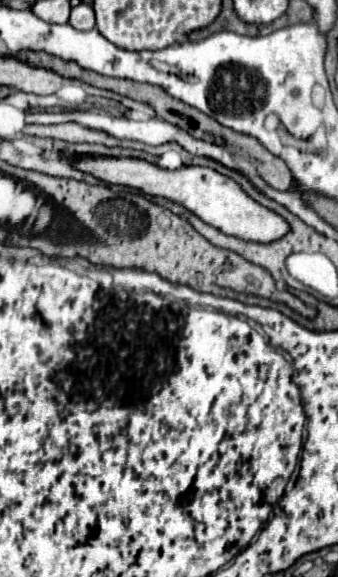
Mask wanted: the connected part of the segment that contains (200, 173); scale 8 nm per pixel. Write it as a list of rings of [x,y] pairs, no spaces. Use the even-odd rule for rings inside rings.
[[[82,158],[82,160],[76,160],[76,168],[90,172],[92,176],[108,184],[138,188],[144,194],[162,196],[172,202],[178,202],[184,208],[188,208],[192,214],[196,214],[200,220],[208,222],[210,226],[216,226],[224,234],[236,236],[248,242],[268,244],[268,242],[280,240],[290,232],[290,224],[280,214],[252,200],[238,182],[212,168],[184,166],[180,170],[162,170],[156,164],[136,160],[136,158]]]

